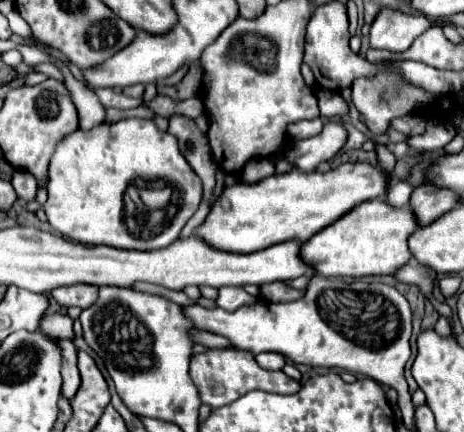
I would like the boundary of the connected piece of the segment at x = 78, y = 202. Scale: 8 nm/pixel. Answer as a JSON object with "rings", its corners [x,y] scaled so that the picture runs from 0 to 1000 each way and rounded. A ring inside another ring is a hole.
{"rings":[[[256,278],[248,287],[213,287],[200,301],[166,301],[140,315],[106,370],[101,468],[93,477],[106,519],[175,565],[235,565],[244,574],[278,579],[338,579],[360,574],[381,556],[403,509],[420,495],[433,468],[433,421],[390,361],[381,319],[347,306],[330,278]],[[282,417],[356,417],[394,444],[394,477],[369,519],[321,556],[295,556],[274,537],[265,514],[265,449]]]}

